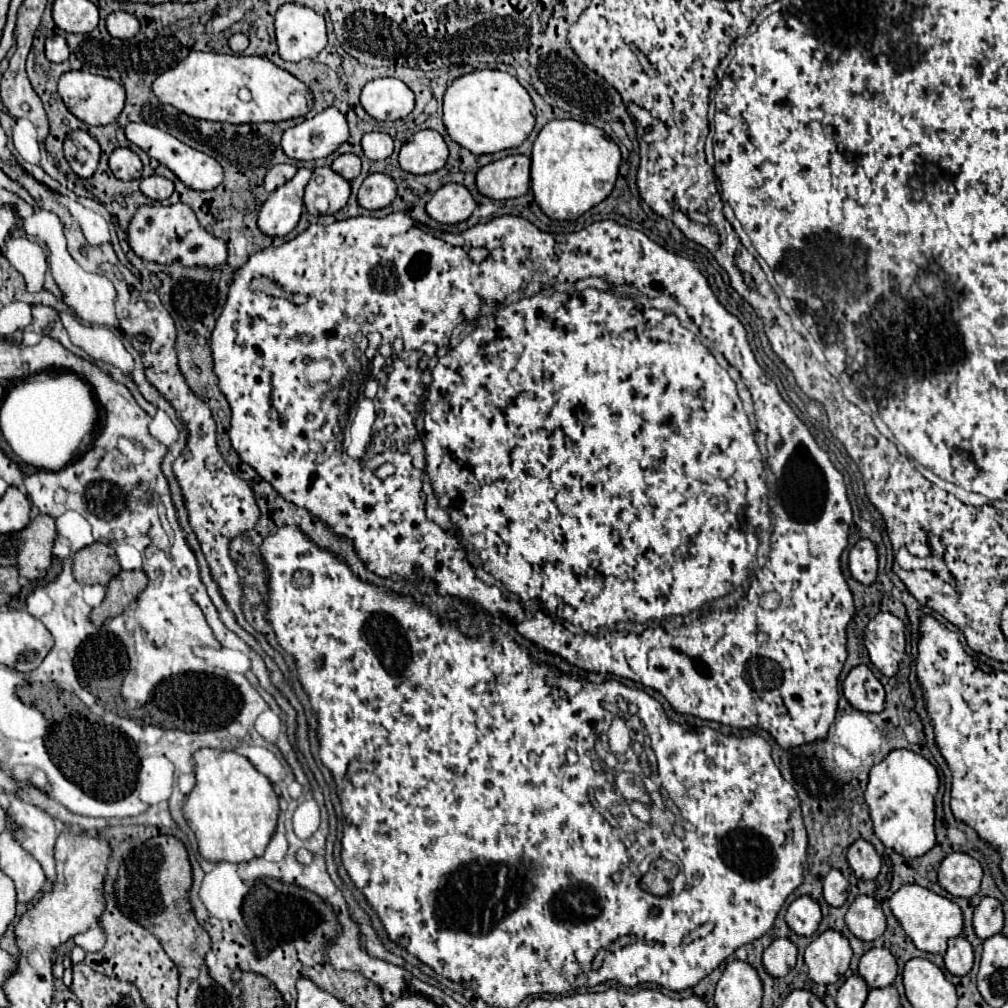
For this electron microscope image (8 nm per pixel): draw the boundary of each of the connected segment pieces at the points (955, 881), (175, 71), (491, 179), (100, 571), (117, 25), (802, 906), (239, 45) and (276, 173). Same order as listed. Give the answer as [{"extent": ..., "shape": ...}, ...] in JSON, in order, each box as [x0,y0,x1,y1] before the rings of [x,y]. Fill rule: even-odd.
[{"extent":[939,853,983,899],"shape":[[[951,853],[941,861],[939,885],[953,897],[971,899],[979,893],[983,869],[967,853]]]},{"extent":[153,51,313,125],"shape":[[[191,51],[177,67],[165,71],[153,81],[153,93],[161,103],[173,105],[189,117],[225,121],[233,125],[297,119],[305,117],[313,107],[313,95],[303,81],[299,81],[285,69],[279,69],[265,57],[247,55],[215,55]],[[241,87],[247,87],[251,91],[253,99],[249,103],[237,97]]]},{"extent":[477,155,531,201],"shape":[[[507,155],[477,171],[477,189],[481,195],[505,201],[521,197],[531,185],[531,161],[525,155]]]},{"extent":[73,543,121,585],"shape":[[[93,543],[73,555],[73,577],[83,585],[107,585],[121,571],[115,549]]]},{"extent":[107,11,139,39],"shape":[[[119,11],[107,17],[107,31],[115,39],[131,39],[139,31],[139,21],[135,15]]]},{"extent":[785,897,821,937],"shape":[[[799,897],[789,905],[785,921],[797,935],[811,937],[821,921],[821,909],[811,897]]]},{"extent":[229,33,249,53],"shape":[[[237,33],[237,35],[229,37],[229,47],[231,47],[233,53],[243,53],[247,49],[247,45],[249,45],[249,39],[243,33]]]},{"extent":[263,165,297,193],"shape":[[[275,165],[265,175],[265,181],[263,181],[265,183],[265,189],[269,193],[273,193],[277,187],[285,185],[287,181],[291,181],[295,177],[295,173],[297,173],[297,167],[293,167],[293,165]]]}]

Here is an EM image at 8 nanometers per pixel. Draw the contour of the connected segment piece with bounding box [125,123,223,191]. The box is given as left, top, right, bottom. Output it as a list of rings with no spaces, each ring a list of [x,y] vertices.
[[[129,123],[125,127],[125,137],[133,145],[141,147],[149,157],[153,157],[161,165],[169,167],[181,179],[181,183],[185,187],[189,187],[189,189],[195,189],[195,191],[211,191],[211,189],[215,189],[223,181],[223,169],[221,169],[221,165],[213,157],[209,157],[209,155],[205,155],[201,151],[195,151],[195,149],[187,147],[185,143],[177,141],[173,135],[169,135],[169,133],[153,127],[149,123]]]

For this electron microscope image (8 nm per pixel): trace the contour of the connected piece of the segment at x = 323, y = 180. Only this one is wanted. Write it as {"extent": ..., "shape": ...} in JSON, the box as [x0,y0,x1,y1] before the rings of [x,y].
{"extent":[303,167,351,215],"shape":[[[321,167],[321,169],[313,171],[313,177],[305,187],[303,201],[305,201],[307,211],[315,213],[313,201],[319,195],[323,195],[323,197],[329,199],[329,215],[331,215],[331,213],[339,211],[341,207],[345,207],[345,203],[349,199],[349,193],[351,193],[349,181],[345,181],[341,175],[333,173],[331,167]]]}

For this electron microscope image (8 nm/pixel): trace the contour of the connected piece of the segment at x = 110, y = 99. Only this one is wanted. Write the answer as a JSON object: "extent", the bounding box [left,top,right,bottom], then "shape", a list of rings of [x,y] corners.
{"extent":[57,71,125,125],"shape":[[[81,71],[63,73],[59,79],[57,91],[65,107],[87,125],[109,125],[117,121],[117,117],[123,111],[123,103],[125,103],[125,89],[117,81],[107,79],[107,77],[97,77],[93,73],[81,73]]]}

